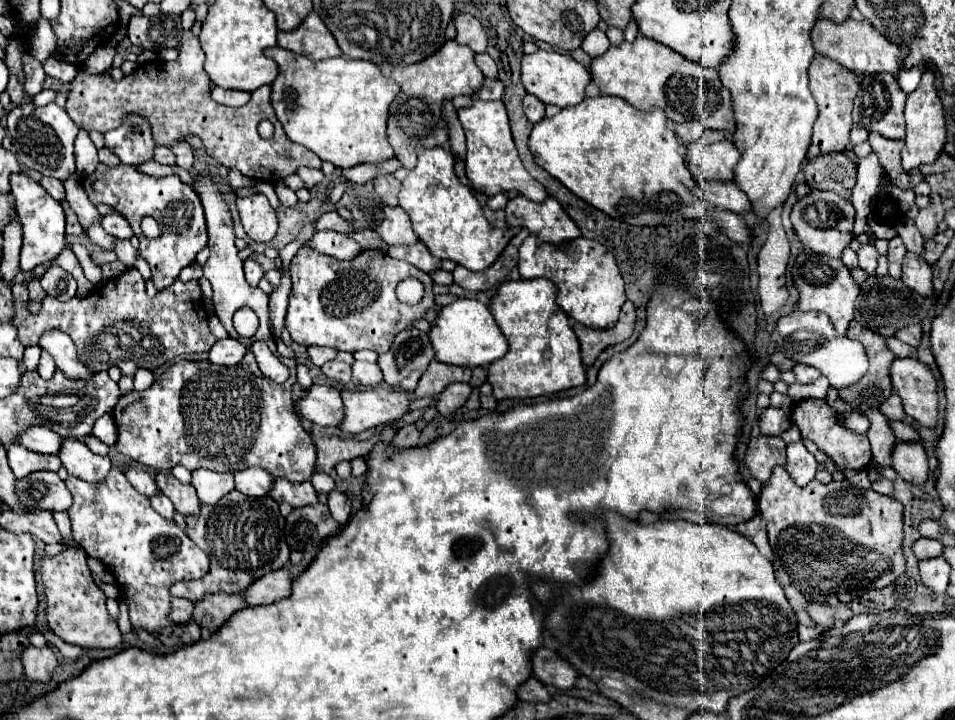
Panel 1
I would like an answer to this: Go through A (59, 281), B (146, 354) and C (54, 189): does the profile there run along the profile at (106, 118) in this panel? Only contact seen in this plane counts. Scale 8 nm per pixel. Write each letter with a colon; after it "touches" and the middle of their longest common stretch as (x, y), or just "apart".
A: apart
B: apart
C: apart

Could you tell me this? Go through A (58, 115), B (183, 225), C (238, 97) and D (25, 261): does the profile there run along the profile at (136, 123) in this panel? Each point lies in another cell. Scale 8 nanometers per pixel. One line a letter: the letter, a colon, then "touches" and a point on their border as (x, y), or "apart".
A: apart
B: touches (128, 164)
C: apart
D: apart

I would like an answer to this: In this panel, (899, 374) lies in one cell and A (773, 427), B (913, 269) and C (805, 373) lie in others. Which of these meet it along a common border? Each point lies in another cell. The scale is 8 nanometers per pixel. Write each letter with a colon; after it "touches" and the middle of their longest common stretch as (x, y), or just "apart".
A: apart
B: apart
C: apart

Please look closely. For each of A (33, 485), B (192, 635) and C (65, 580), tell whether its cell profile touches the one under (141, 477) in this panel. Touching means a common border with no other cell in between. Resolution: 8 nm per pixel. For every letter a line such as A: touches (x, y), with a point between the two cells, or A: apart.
A: apart
B: apart
C: apart

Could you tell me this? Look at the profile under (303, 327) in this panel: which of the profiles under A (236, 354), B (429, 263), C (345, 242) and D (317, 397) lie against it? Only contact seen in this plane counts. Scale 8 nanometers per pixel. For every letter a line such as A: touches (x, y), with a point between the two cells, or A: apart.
A: apart
B: touches (407, 262)
C: touches (333, 256)
D: apart

